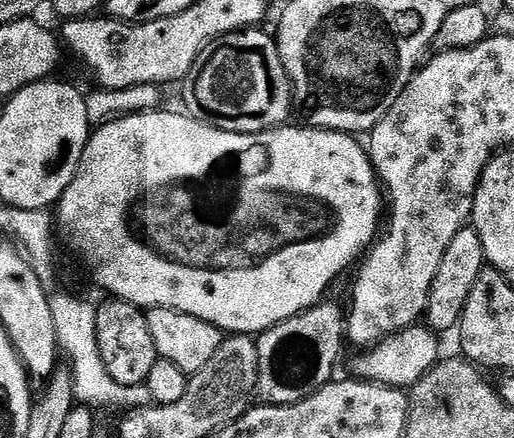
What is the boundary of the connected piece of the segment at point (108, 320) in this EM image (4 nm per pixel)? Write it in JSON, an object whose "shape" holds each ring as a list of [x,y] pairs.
{"shape":[[[106,298],[103,304],[97,305],[96,334],[100,346],[100,358],[104,358],[104,366],[116,382],[124,386],[145,385],[152,366],[160,359],[156,350],[156,342],[152,342],[152,334],[148,331],[146,312],[123,300]]]}

